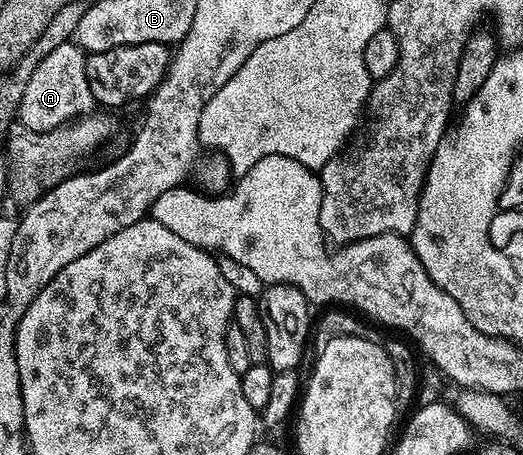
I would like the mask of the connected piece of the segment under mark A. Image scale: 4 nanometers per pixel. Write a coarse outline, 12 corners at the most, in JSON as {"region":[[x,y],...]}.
{"region":[[79,45],[54,47],[26,86],[19,124],[52,132],[98,102]]}

